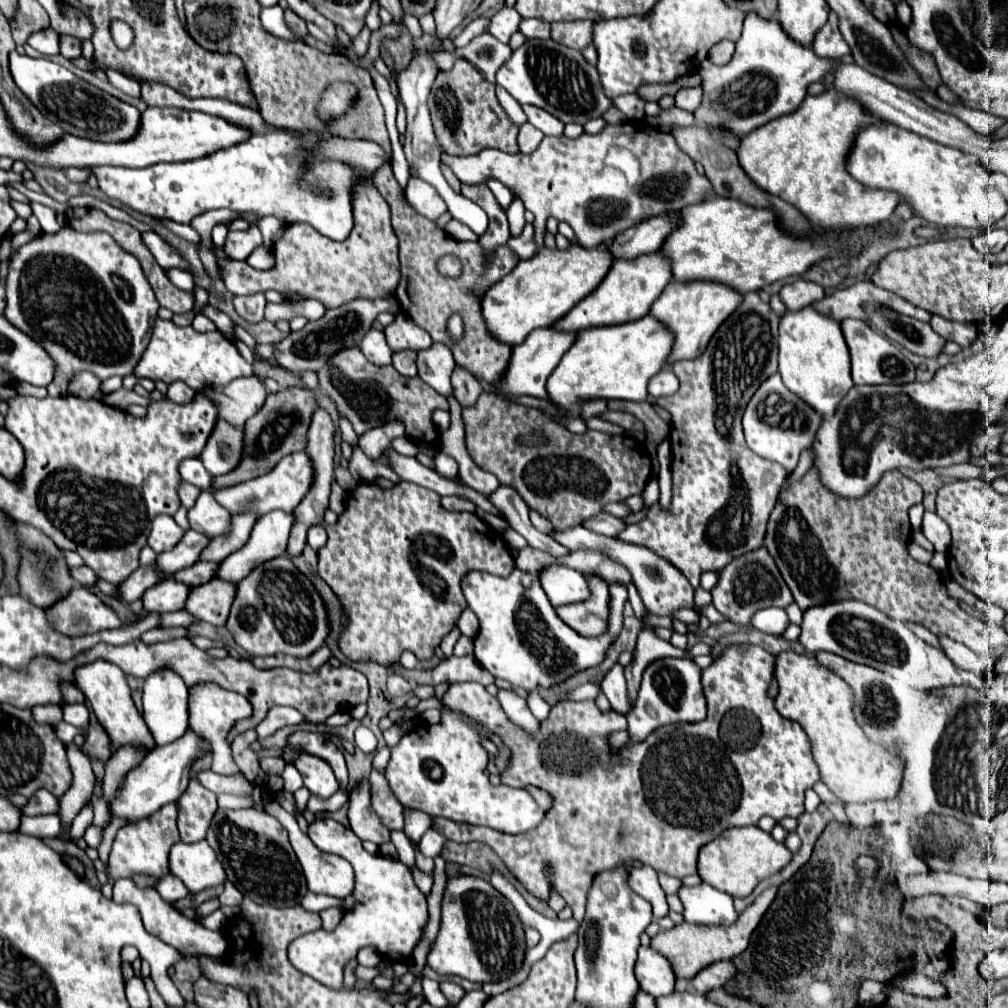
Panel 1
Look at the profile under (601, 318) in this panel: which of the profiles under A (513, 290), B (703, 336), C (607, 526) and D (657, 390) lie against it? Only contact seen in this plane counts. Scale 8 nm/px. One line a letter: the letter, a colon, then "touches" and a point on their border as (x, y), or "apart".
A: touches (585, 296)
B: touches (659, 295)
C: apart
D: apart

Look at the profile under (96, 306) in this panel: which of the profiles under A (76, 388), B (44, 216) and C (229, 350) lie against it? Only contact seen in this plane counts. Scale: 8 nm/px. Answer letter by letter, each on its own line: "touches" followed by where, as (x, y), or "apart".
A: touches (80, 371)
B: touches (52, 233)
C: touches (146, 345)

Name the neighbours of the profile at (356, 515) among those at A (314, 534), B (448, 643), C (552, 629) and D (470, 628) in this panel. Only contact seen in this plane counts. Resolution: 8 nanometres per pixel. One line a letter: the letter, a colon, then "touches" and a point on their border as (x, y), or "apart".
A: touches (326, 539)
B: touches (446, 635)
C: touches (480, 571)
D: touches (460, 615)

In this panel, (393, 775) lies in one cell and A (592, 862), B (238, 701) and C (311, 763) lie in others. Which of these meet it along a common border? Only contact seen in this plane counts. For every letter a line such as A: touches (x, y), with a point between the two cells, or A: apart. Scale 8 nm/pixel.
A: touches (491, 827)
B: apart
C: apart

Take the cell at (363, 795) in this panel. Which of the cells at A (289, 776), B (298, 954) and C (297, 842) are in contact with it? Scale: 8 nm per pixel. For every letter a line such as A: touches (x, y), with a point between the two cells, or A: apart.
A: apart
B: touches (355, 834)
C: apart

